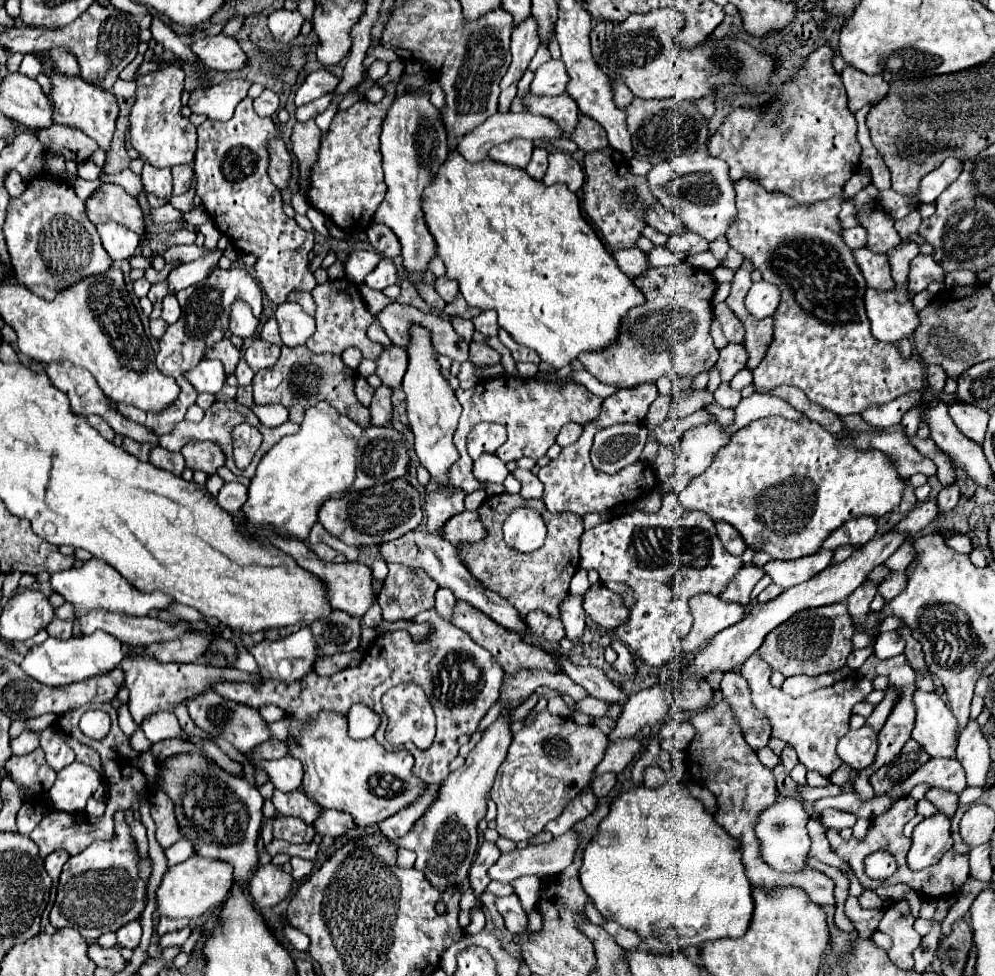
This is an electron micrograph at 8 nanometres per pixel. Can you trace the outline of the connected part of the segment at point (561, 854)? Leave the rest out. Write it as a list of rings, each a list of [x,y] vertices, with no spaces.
[[[570,829],[550,843],[502,853],[502,857],[488,869],[488,875],[490,879],[502,883],[512,883],[522,875],[558,875],[558,871],[572,863],[578,845],[580,837],[574,829]]]

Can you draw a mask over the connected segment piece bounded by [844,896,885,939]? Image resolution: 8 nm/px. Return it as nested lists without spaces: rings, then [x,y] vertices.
[[[849,896],[844,907],[846,916],[853,922],[858,939],[869,938],[876,931],[876,923],[883,917],[885,909],[862,909],[857,897]]]

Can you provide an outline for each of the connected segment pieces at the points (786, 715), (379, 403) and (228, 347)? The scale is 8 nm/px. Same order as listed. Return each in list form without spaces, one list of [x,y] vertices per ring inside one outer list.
[[[752,655],[740,667],[740,675],[748,681],[754,707],[758,707],[758,711],[762,711],[770,719],[772,737],[782,739],[788,747],[792,747],[798,753],[800,763],[806,765],[806,769],[830,777],[842,765],[842,759],[836,753],[836,743],[848,733],[852,707],[868,697],[868,693],[872,691],[872,681],[866,677],[846,677],[830,687],[822,687],[796,699],[770,685],[770,671],[772,669],[762,663],[758,655]]]
[[[382,385],[376,389],[374,393],[374,399],[370,403],[370,413],[372,413],[372,423],[376,427],[386,427],[390,425],[390,419],[392,419],[392,403],[390,403],[390,393],[392,389]]]
[[[222,339],[214,345],[214,349],[206,351],[206,359],[218,359],[224,363],[224,369],[228,375],[234,373],[238,361],[240,361],[240,349],[236,349],[230,339]]]

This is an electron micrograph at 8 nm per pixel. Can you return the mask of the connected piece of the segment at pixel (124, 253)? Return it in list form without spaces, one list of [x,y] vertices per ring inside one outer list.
[[[104,223],[98,225],[98,233],[102,237],[102,245],[108,251],[108,255],[116,261],[130,259],[140,243],[140,237],[130,231],[128,227],[122,227],[120,223]]]

